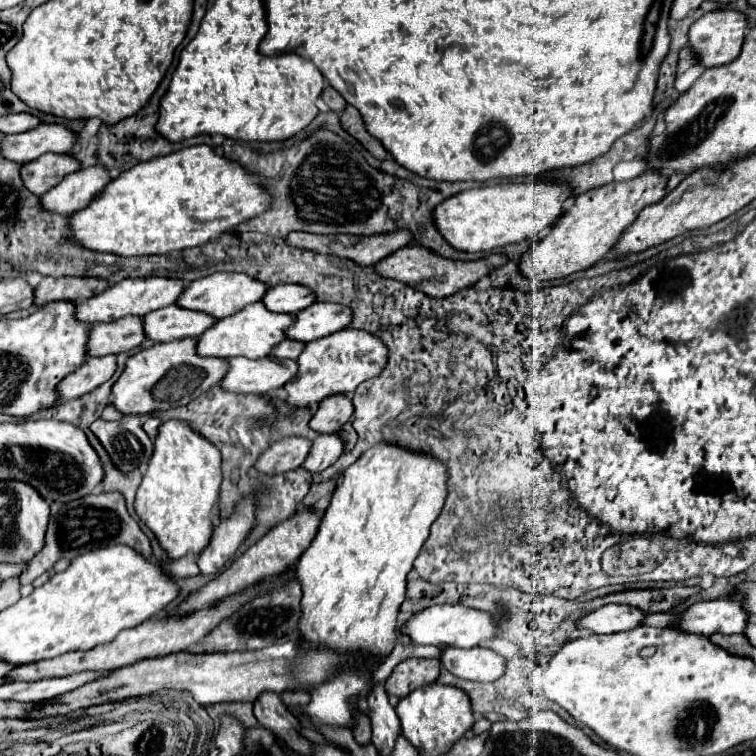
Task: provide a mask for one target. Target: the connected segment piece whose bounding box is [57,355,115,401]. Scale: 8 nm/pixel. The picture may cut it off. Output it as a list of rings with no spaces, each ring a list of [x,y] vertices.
[[[105,355],[105,357],[87,357],[81,367],[77,367],[71,375],[67,375],[59,387],[57,387],[57,401],[71,401],[77,399],[107,379],[115,373],[115,355]]]

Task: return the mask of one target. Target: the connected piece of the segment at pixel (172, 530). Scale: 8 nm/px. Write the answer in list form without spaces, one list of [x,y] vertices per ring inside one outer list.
[[[165,421],[155,439],[155,451],[137,491],[135,511],[155,533],[159,545],[175,561],[187,553],[199,555],[213,535],[213,511],[219,503],[221,455],[185,421]]]

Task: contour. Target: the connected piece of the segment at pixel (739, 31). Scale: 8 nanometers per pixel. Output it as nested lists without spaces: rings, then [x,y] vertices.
[[[711,11],[689,29],[689,49],[703,67],[725,65],[741,53],[747,19],[737,11]]]

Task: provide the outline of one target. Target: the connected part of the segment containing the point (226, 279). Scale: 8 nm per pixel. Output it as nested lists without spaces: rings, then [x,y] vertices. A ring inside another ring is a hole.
[[[219,273],[219,275],[209,275],[209,277],[203,277],[203,279],[191,281],[183,289],[183,293],[175,301],[175,305],[183,307],[183,309],[191,309],[191,311],[203,311],[203,313],[207,313],[215,319],[223,319],[223,317],[243,309],[245,305],[259,301],[265,291],[267,291],[265,283],[251,279],[245,273]]]

